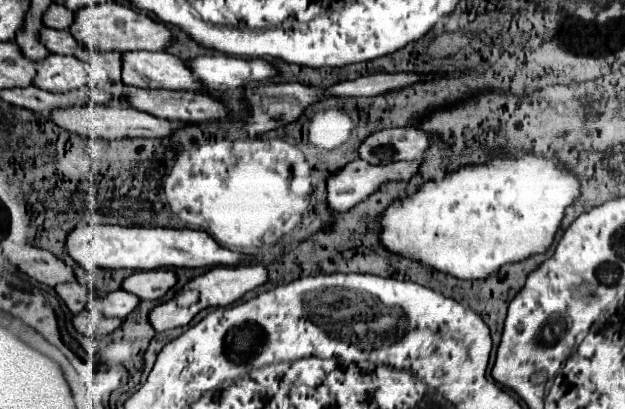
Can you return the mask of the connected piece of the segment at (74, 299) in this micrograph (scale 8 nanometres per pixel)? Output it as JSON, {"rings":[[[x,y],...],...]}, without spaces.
{"rings":[[[66,282],[66,284],[58,284],[54,290],[64,300],[64,304],[68,306],[68,310],[72,314],[78,314],[86,308],[86,302],[88,302],[88,288],[86,286],[78,284],[78,282]]]}

